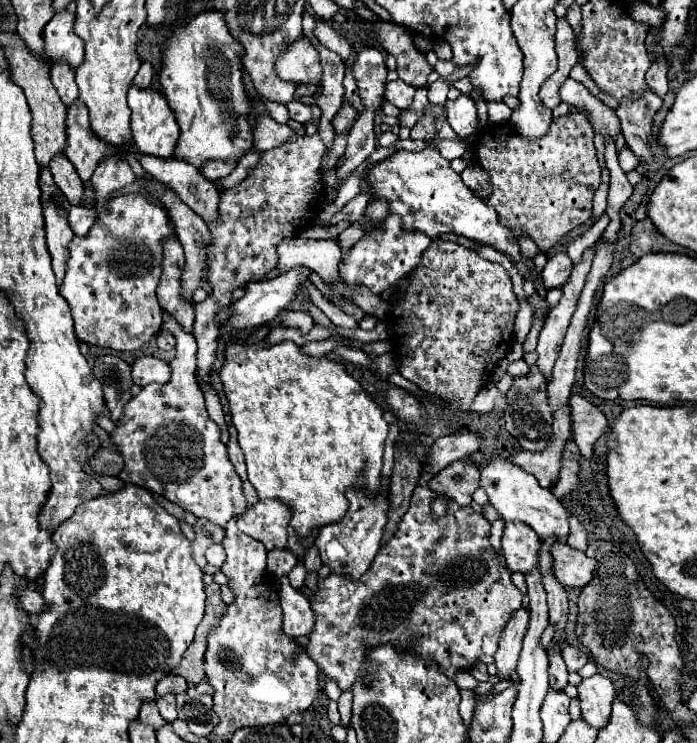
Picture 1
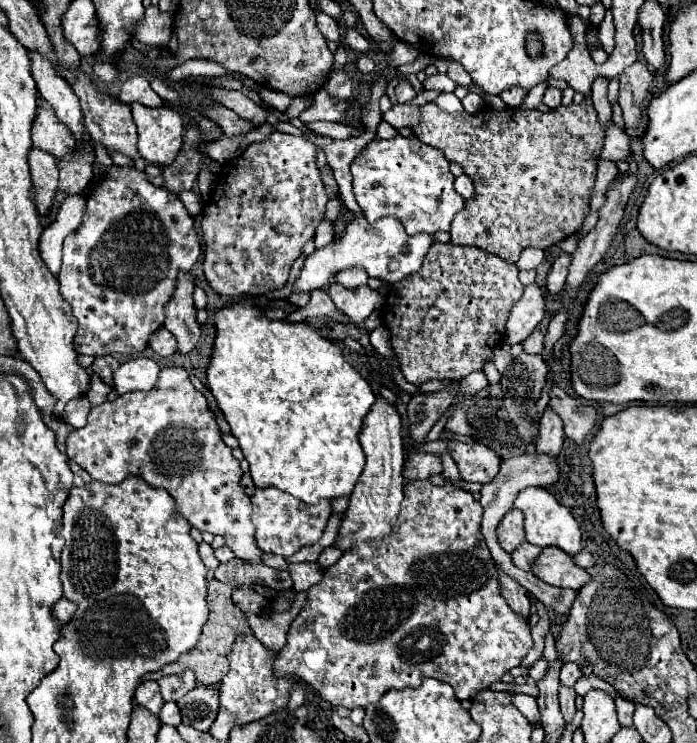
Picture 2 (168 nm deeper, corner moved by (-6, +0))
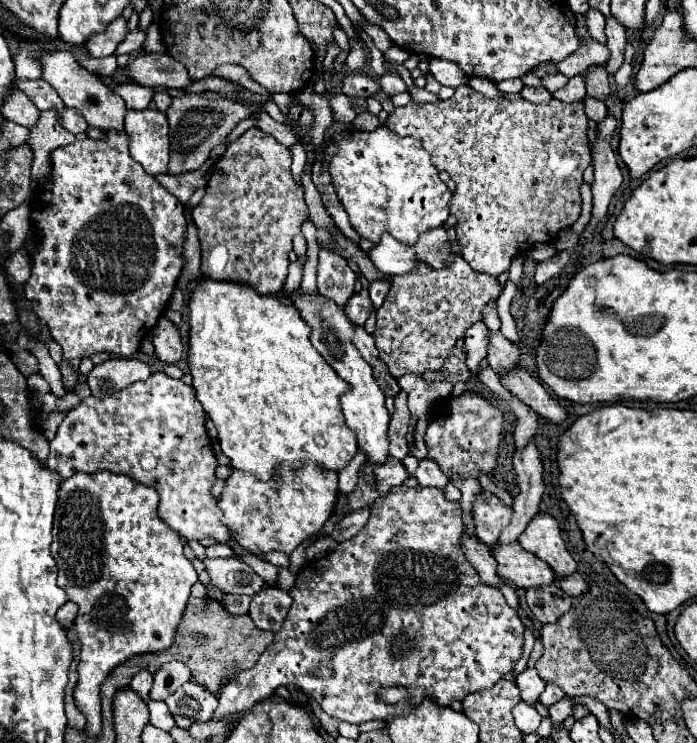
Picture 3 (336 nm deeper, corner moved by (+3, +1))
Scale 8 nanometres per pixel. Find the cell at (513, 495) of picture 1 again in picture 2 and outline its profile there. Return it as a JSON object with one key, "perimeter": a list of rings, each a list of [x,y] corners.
{"perimeter":[[[545,488],[521,490],[517,500],[515,500],[515,506],[525,514],[525,534],[527,534],[527,540],[531,544],[535,544],[539,548],[557,546],[557,548],[565,550],[569,556],[575,556],[581,552],[581,530],[579,530],[577,520]]]}

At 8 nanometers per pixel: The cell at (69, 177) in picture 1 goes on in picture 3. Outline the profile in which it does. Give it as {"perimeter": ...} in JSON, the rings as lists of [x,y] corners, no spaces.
{"perimeter":[[[16,89],[4,101],[4,117],[14,123],[20,123],[22,127],[34,127],[38,125],[40,109],[28,99],[26,93]]]}

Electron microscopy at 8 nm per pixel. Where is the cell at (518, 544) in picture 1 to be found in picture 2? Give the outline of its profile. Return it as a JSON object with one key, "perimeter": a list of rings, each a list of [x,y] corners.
{"perimeter":[[[511,508],[497,526],[497,540],[505,552],[513,552],[525,540],[523,514],[517,508]]]}

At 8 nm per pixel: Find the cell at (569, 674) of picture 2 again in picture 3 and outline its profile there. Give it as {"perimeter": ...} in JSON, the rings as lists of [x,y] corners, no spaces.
{"perimeter":[[[548,683],[546,689],[544,689],[544,693],[540,695],[540,701],[542,701],[546,707],[550,707],[552,703],[556,703],[556,701],[560,701],[560,699],[564,699],[564,691],[560,691],[554,683]]]}

